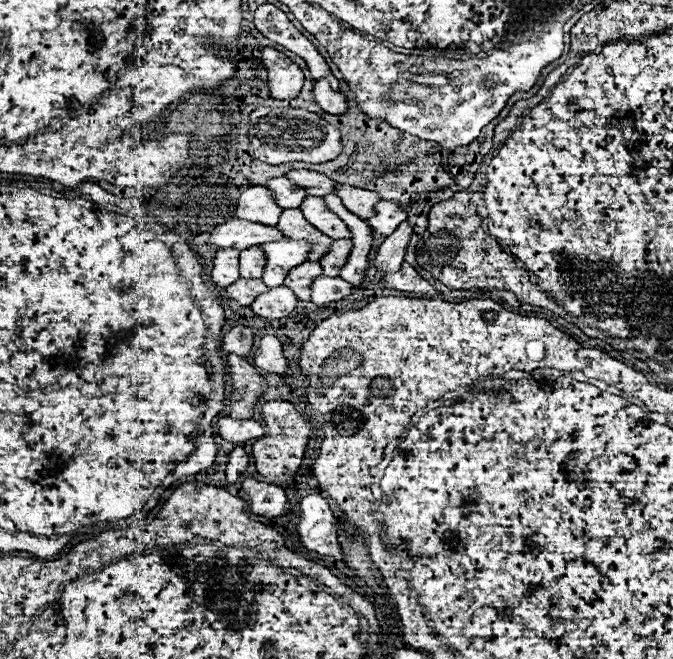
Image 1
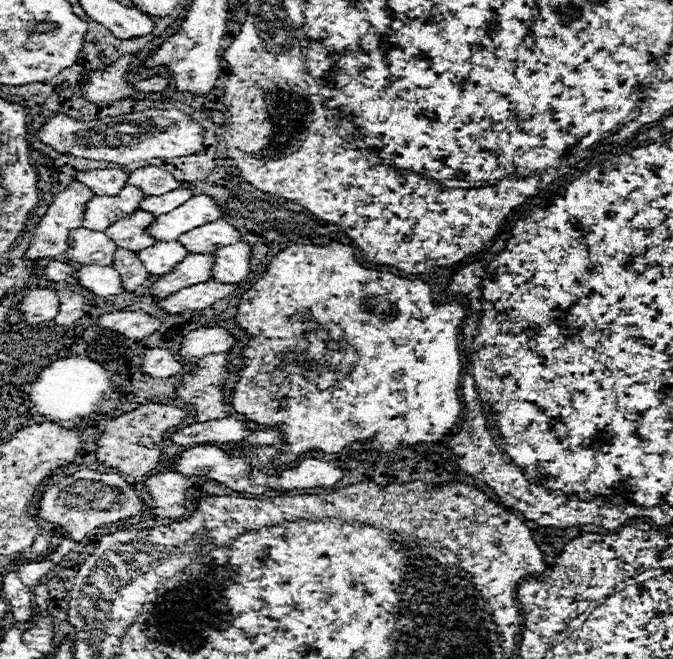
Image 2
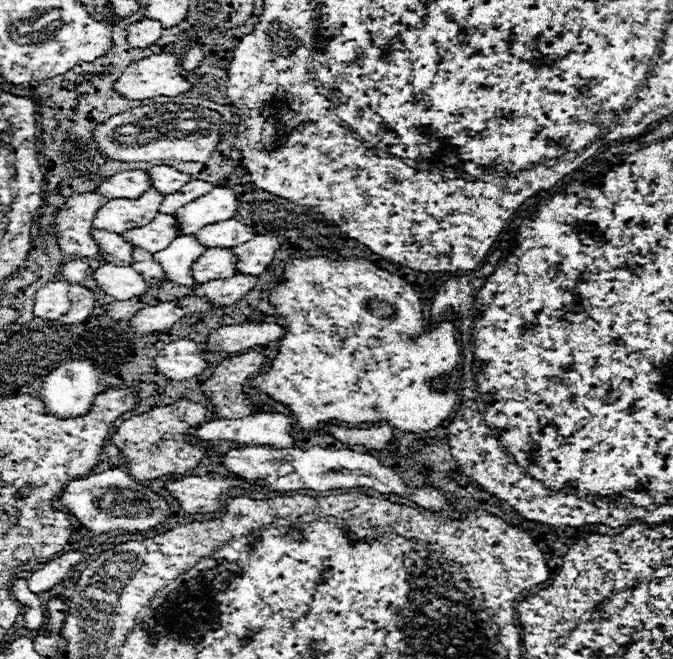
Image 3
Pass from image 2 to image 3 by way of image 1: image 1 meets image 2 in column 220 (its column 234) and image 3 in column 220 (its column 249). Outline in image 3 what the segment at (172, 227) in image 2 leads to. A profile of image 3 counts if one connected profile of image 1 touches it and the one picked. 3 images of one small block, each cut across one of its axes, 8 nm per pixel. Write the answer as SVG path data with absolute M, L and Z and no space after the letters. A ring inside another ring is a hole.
M216 186L212 192L200 196L198 200L184 204L184 208L178 208L174 212L176 220L180 220L180 228L184 228L184 232L180 234L192 236L208 224L234 218L236 202L238 200L230 188Z

